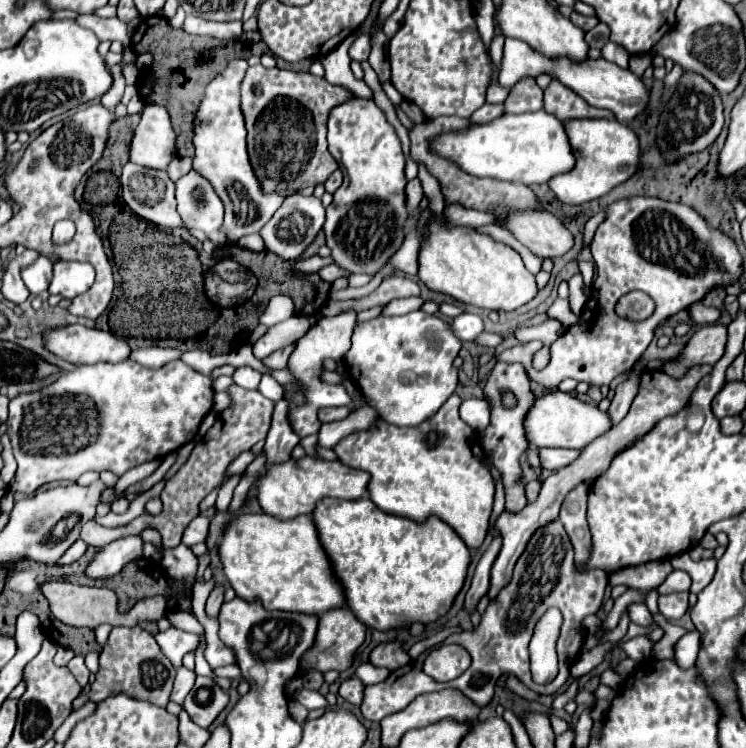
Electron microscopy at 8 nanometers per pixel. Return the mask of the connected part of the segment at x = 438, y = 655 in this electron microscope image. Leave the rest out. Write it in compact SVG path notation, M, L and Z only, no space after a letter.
M443 644L427 654L423 672L433 680L453 680L457 674L467 670L469 664L471 656L465 648L457 644Z

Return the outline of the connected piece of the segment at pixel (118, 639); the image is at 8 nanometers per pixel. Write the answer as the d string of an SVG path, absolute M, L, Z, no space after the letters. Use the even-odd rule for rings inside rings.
M139 626L113 628L107 644L103 646L99 664L101 664L101 668L97 674L101 674L101 700L123 692L131 698L145 700L145 702L157 704L161 708L167 706L169 694L173 688L173 680L175 680L175 668L169 660L165 660L155 638L149 632L141 630ZM115 662L117 662L117 668L109 668Z

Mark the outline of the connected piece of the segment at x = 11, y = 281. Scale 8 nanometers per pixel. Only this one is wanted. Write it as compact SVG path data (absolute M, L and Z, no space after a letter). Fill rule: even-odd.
M27 248L23 254L17 254L17 256L7 264L7 268L5 268L5 272L3 272L3 278L1 278L1 282L3 282L3 284L1 284L1 294L3 294L7 300L11 300L11 302L15 302L15 304L21 304L21 302L25 302L25 300L29 298L29 290L27 290L27 286L25 286L23 280L21 280L21 268L33 264L37 258L39 258L39 252Z

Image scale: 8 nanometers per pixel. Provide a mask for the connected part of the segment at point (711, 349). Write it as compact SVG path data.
M723 324L703 326L691 336L681 356L665 364L663 372L667 372L673 378L681 378L695 364L713 366L725 354L725 344L727 344L727 326Z

